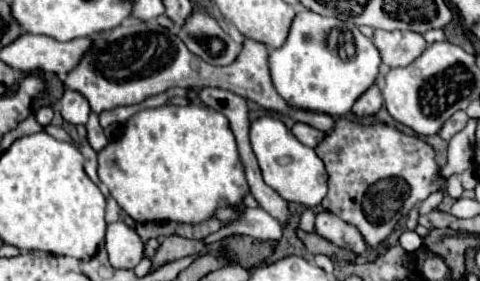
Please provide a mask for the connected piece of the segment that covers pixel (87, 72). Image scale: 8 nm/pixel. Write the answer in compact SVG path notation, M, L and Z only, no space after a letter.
M157 19L141 21L141 23L123 23L121 27L115 27L113 31L99 33L93 37L93 47L85 53L81 63L67 75L65 85L69 89L81 91L91 109L95 113L109 111L119 105L135 105L145 101L151 95L163 93L171 87L219 87L233 91L245 99L251 99L259 103L265 109L285 113L293 117L295 121L309 123L311 127L317 127L325 133L335 129L335 119L325 113L311 113L301 109L291 109L281 95L275 91L271 77L269 77L269 65L267 65L267 47L263 43L245 39L243 51L237 57L237 63L231 63L227 67L217 67L205 63L201 57L193 55L185 43L175 37L169 29L161 27Z

